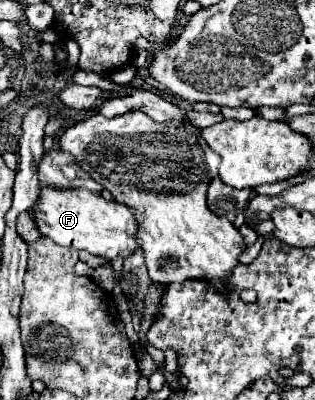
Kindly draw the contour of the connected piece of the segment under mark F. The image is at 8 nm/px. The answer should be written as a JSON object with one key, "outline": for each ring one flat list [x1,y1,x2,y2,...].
{"outline":[[41,186,39,202,35,208,35,222,41,234,51,238,55,244,75,250,87,250,107,260,127,258,139,248,139,222,135,214,127,206,119,202,107,202,105,198,91,194,89,190,57,190]]}

